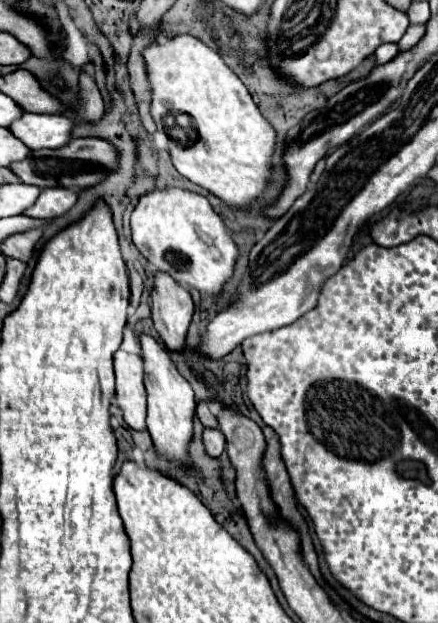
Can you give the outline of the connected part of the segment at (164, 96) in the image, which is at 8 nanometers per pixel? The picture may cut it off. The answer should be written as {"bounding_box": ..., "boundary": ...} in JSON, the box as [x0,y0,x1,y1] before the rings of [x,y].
{"bounding_box":[141,34,275,206],"boundary":[[[175,34],[165,42],[153,42],[141,52],[141,56],[145,60],[151,88],[151,116],[157,128],[165,130],[171,140],[169,152],[177,172],[231,206],[247,206],[263,192],[263,186],[271,174],[269,162],[275,146],[275,130],[261,116],[245,84],[217,52],[191,34]]]}

